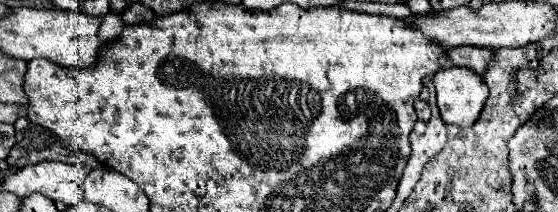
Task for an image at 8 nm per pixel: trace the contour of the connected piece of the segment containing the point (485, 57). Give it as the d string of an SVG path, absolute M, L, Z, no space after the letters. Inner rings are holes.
M475 46L451 48L451 50L447 50L447 56L455 66L469 68L469 70L477 72L479 76L483 76L483 72L489 68L489 64L493 60L493 52L489 48L475 48Z

